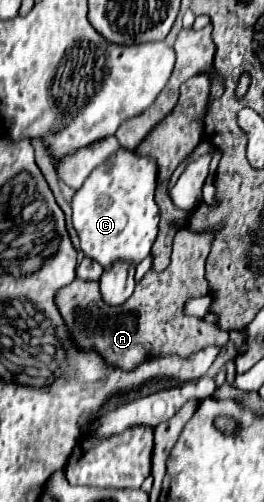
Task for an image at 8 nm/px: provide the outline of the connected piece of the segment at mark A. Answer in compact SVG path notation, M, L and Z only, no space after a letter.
M221 225L203 233L181 229L173 241L169 267L161 273L149 269L143 279L137 281L133 295L123 305L111 307L103 303L99 281L75 279L71 285L59 289L55 301L67 327L71 327L75 343L79 343L79 347L83 349L93 347L107 359L107 363L115 367L135 367L135 363L139 363L139 359L143 359L147 351L179 351L179 355L189 355L191 351L199 351L199 347L225 345L229 339L227 331L203 319L185 315L185 299L211 295L209 283L205 279L205 259L219 231Z

